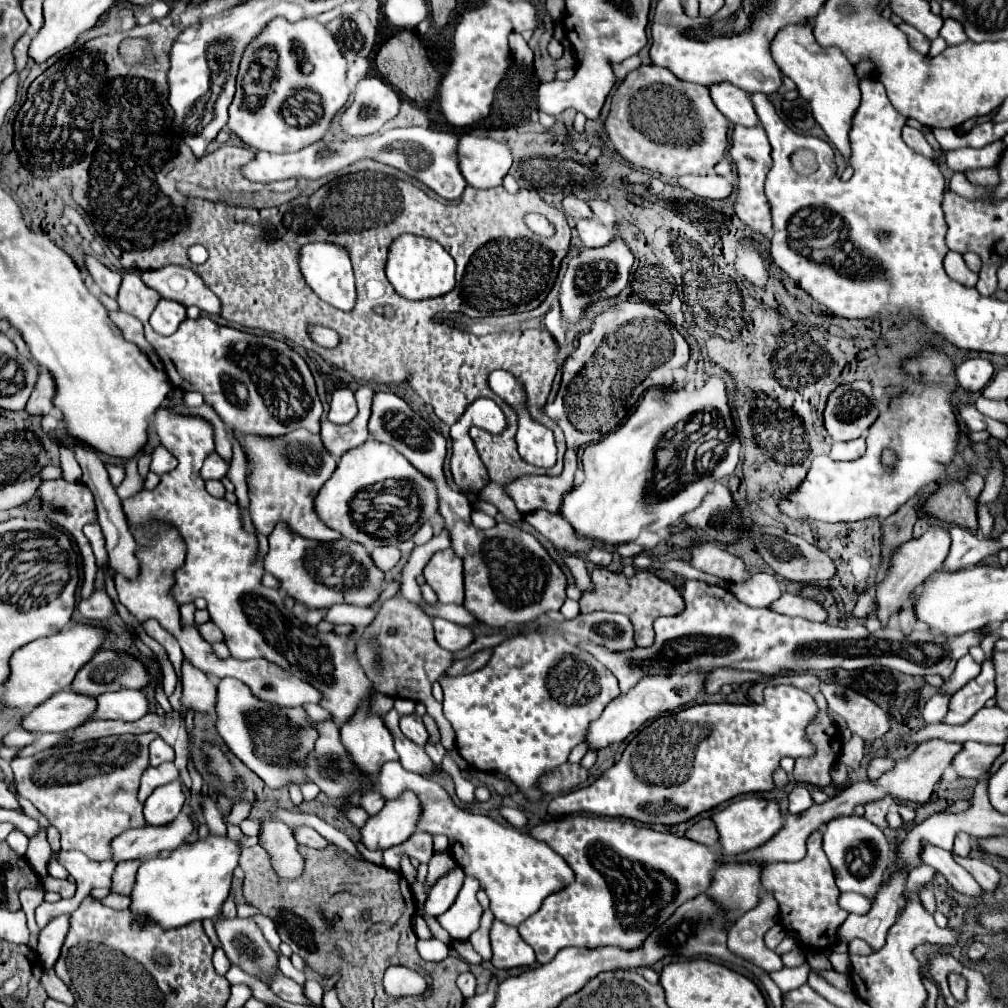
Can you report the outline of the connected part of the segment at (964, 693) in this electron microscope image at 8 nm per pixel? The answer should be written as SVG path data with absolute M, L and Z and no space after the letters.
M987 659L983 661L983 671L951 697L949 711L943 723L961 725L967 719L971 719L985 705L985 701L995 695L993 677L995 677L993 665L991 665L991 659Z

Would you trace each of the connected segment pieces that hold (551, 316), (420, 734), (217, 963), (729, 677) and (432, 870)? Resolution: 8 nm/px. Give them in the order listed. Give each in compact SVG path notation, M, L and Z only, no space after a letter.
M559 301L553 303L551 311L545 315L545 327L551 333L551 337L555 337L557 345L561 347L565 343L565 325L561 321L561 313L559 313Z
M417 713L401 717L401 731L417 745L425 745L427 743L429 735L427 735L427 729L423 725L423 719Z
M215 949L215 953L213 953L213 967L215 967L215 971L219 975L225 975L229 971L231 963L227 961L227 955L223 953L223 949Z
M715 669L707 675L705 679L705 687L703 687L703 693L717 693L721 689L721 685L729 683L729 685L735 685L735 683L747 683L747 681L761 681L763 677L759 673L745 673L745 671L735 671L735 669Z
M443 851L443 853L437 853L437 855L433 855L431 857L431 861L429 861L429 875L427 875L427 885L431 887L439 877L443 877L449 869L453 869L457 863L453 861L453 857L447 853L447 851Z

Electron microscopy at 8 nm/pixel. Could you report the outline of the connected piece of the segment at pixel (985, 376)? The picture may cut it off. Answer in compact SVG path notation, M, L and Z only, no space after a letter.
M967 359L965 363L961 363L955 369L955 379L959 383L959 387L963 387L969 393L977 393L981 391L989 379L993 375L993 365L987 359Z

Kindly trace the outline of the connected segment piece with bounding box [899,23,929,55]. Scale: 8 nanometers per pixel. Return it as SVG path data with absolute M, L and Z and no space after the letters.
M901 23L899 27L901 27L901 31L907 35L909 45L911 45L911 47L913 47L917 53L927 55L927 51L929 51L929 39L927 39L923 33L919 33L915 27L907 25L907 23Z

